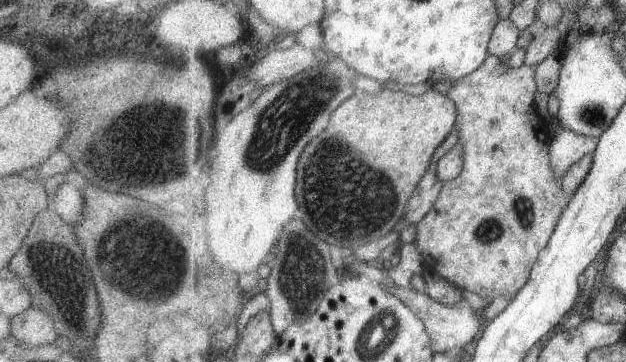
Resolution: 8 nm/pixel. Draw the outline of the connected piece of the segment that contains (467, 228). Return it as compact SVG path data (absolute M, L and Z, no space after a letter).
M491 56L487 58L487 62L481 65L481 68L477 72L469 74L467 78L459 80L457 84L454 81L453 86L449 88L449 91L445 92L455 104L457 104L457 110L459 115L457 118L457 127L459 128L459 140L463 142L463 152L465 152L465 166L463 172L449 182L444 182L436 201L430 208L429 214L414 226L416 232L416 239L414 244L417 244L419 252L425 256L425 268L427 270L433 270L436 275L449 280L453 284L456 284L462 289L474 292L483 300L490 302L495 300L497 296L508 296L509 303L515 300L515 296L523 290L523 286L529 282L531 278L531 271L534 269L535 263L538 261L538 256L542 253L542 250L546 248L547 244L555 229L561 220L561 214L565 212L565 208L572 199L569 194L565 194L565 186L563 186L563 177L559 178L551 166L551 150L550 141L551 128L547 125L547 121L541 118L541 114L537 112L537 106L535 106L535 91L538 88L535 86L534 72L537 70L536 66L523 66L521 68L513 68L509 65L505 66L497 56Z

